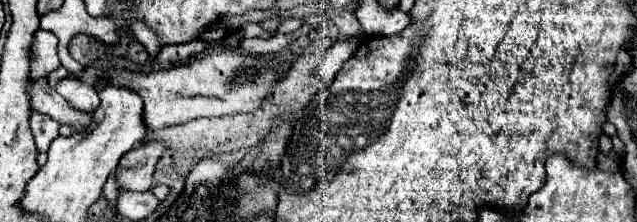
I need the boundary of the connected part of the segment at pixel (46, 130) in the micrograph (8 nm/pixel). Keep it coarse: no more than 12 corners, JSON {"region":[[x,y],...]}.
{"region":[[31,113],[31,131],[39,151],[47,151],[59,135],[49,115]]}

